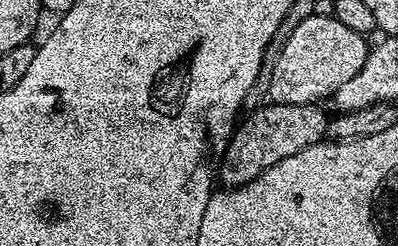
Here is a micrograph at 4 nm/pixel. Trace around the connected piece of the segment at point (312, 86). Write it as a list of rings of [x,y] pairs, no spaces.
[[[310,16],[302,19],[286,39],[272,65],[268,97],[278,105],[315,105],[323,97],[331,98],[353,75],[362,71],[370,48],[365,34],[350,31],[334,16]]]

